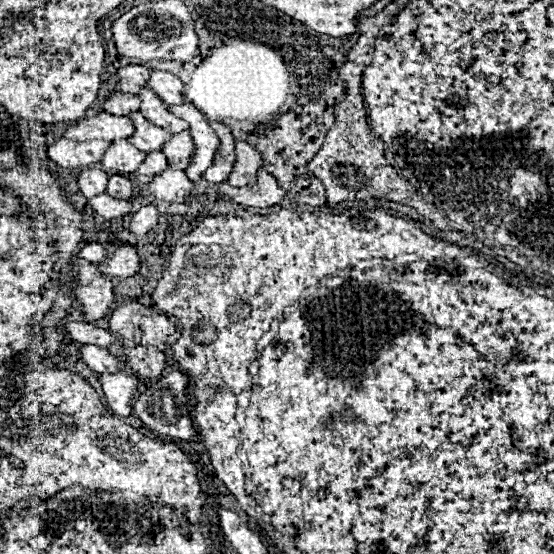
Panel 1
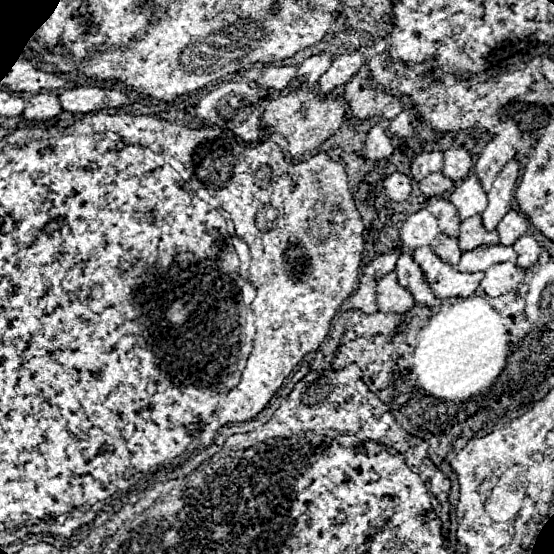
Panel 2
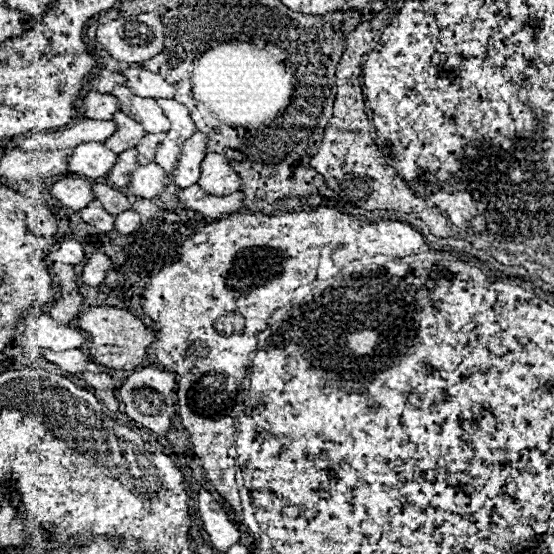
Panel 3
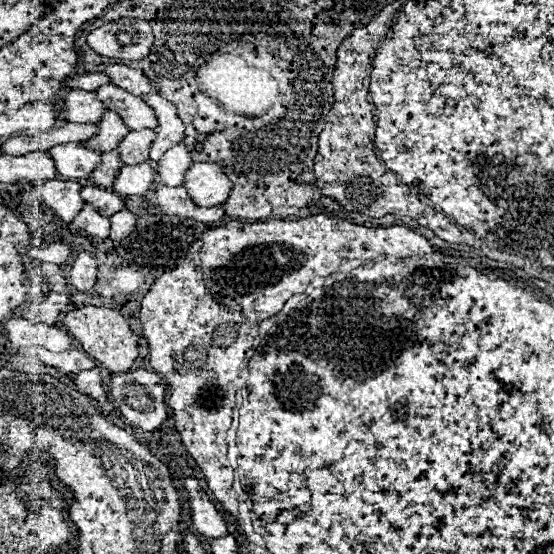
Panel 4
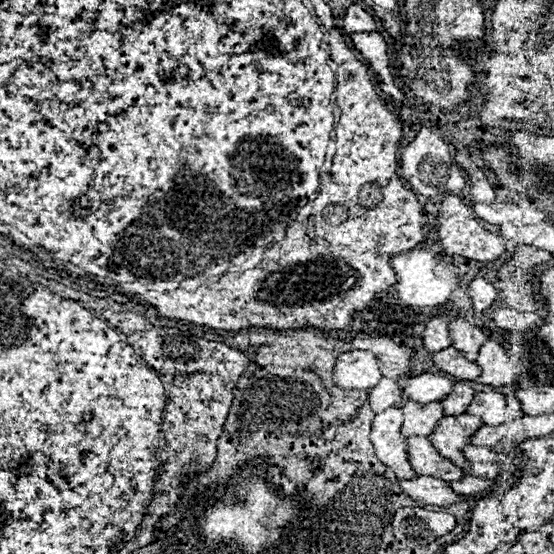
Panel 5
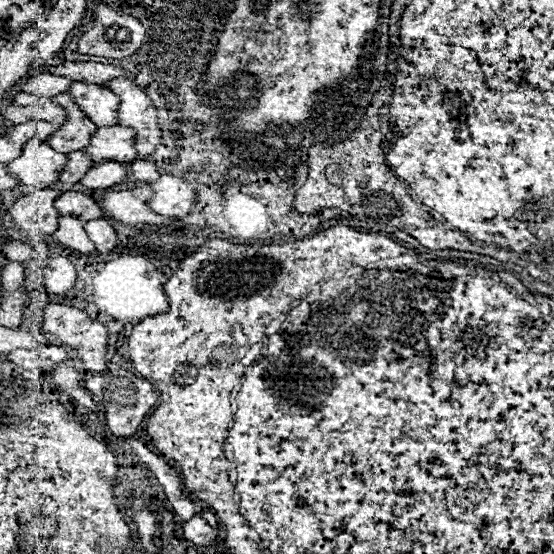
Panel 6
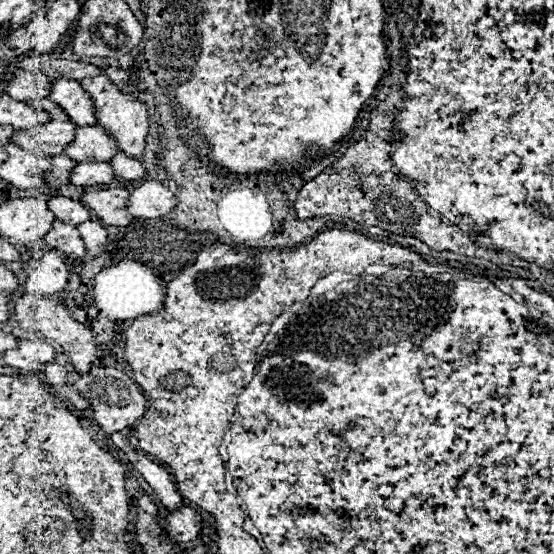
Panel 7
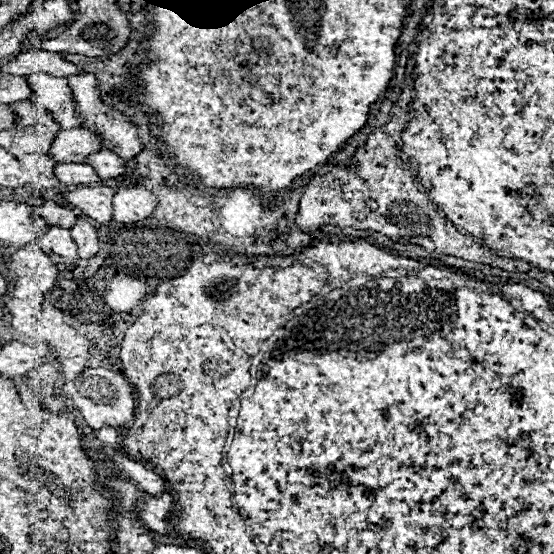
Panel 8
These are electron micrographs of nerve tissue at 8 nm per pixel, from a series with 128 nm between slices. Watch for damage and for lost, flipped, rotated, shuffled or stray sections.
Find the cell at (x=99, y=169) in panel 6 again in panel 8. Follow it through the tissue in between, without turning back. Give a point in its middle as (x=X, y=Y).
(x=70, y=174)

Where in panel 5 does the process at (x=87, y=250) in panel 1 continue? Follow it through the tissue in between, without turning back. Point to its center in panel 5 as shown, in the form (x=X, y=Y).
(x=508, y=317)

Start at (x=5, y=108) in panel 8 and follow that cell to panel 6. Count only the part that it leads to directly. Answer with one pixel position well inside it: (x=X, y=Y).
(x=22, y=109)

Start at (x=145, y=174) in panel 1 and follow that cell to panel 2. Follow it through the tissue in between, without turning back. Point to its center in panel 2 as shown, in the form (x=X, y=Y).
(x=447, y=221)

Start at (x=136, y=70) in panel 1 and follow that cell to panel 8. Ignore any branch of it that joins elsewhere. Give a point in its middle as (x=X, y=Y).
(x=5, y=89)

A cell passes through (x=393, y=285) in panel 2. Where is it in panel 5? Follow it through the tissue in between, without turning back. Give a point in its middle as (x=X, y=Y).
(x=357, y=369)

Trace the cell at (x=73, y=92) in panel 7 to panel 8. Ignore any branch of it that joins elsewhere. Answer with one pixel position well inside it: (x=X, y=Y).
(x=54, y=93)

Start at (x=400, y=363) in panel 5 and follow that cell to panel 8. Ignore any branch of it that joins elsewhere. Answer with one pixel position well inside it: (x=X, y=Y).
(x=95, y=201)

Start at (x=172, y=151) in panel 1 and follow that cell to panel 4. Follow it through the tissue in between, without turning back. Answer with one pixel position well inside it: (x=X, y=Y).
(x=134, y=149)

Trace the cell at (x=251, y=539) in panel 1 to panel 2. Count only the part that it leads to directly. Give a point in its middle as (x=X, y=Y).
(x=83, y=100)

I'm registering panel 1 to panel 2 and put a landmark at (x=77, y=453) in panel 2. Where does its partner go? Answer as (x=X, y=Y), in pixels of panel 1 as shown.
(x=533, y=352)

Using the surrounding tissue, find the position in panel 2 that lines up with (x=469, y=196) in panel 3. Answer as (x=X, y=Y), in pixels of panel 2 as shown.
(x=243, y=483)

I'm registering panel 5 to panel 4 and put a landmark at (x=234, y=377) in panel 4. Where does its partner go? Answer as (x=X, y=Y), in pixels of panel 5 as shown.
(x=327, y=180)

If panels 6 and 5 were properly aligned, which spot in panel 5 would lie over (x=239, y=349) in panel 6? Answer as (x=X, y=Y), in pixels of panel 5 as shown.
(x=320, y=208)

